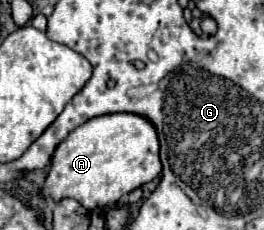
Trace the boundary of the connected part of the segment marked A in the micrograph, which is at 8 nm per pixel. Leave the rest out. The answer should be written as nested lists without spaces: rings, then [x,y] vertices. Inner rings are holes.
[[[104,114],[80,124],[76,130],[72,130],[72,134],[68,134],[68,138],[64,138],[64,142],[60,142],[60,146],[56,146],[40,196],[44,198],[50,196],[54,202],[60,202],[64,198],[74,198],[90,212],[96,208],[104,210],[106,206],[118,202],[130,190],[158,178],[160,172],[162,172],[162,164],[158,160],[156,128],[138,114]]]

